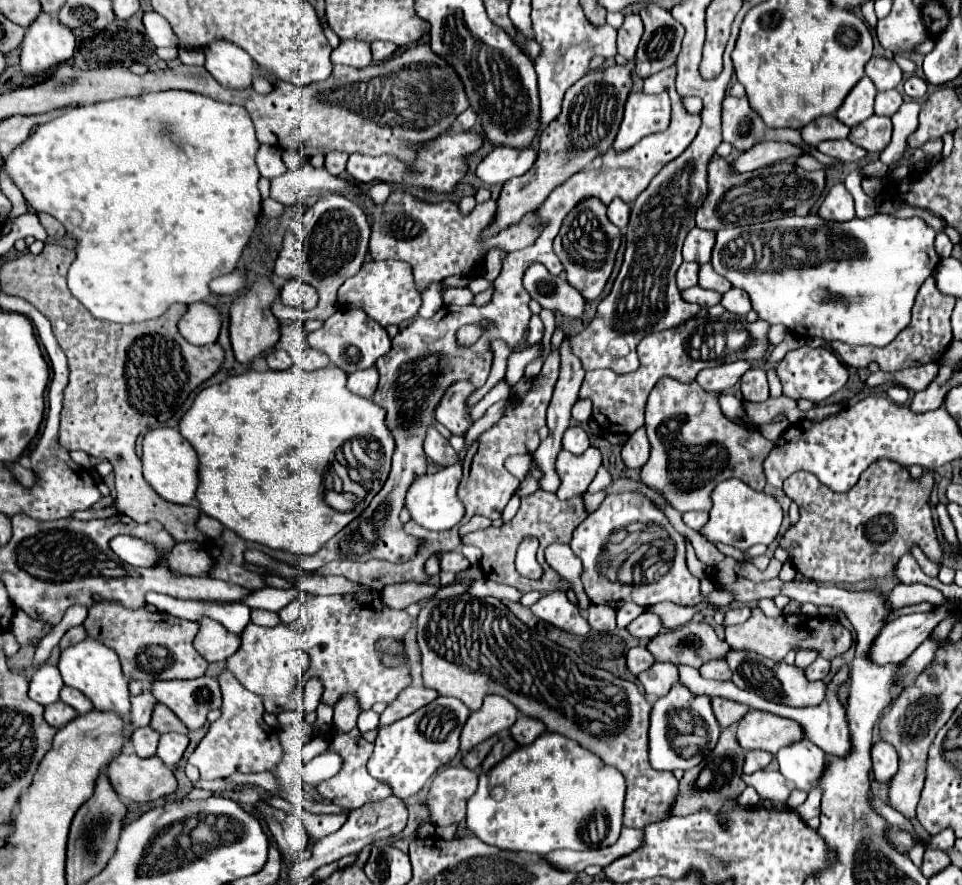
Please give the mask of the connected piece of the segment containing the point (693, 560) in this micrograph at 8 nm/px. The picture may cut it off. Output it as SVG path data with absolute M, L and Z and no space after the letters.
M686 537L686 562L691 574L698 579L707 579L712 572L712 567L702 563L697 559L694 548L691 545L690 540Z

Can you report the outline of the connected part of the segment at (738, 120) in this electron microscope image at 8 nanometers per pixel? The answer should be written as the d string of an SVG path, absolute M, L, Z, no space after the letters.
M727 95L727 99L723 101L721 125L723 125L723 141L727 141L729 145L733 145L733 149L737 149L737 151L747 151L747 149L751 149L753 145L757 145L757 143L761 143L761 141L781 141L781 143L791 143L791 145L799 147L803 155L811 155L811 157L815 157L815 159L817 159L819 163L823 163L823 165L831 165L838 161L835 158L819 153L813 145L805 143L799 129L771 129L771 127L767 127L767 125L763 123L763 119L759 117L759 113L757 113L755 109L751 109L747 97Z

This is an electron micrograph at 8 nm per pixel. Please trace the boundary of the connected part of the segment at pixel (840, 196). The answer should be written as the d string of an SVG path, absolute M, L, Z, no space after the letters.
M837 183L831 187L831 191L827 193L827 197L819 207L819 215L823 219L833 219L833 221L849 221L855 217L853 197L843 183Z

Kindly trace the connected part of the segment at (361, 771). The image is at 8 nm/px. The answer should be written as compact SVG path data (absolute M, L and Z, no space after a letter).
M353 729L351 733L345 733L345 735L337 735L337 737L331 737L331 745L329 745L333 751L337 751L341 757L343 757L343 769L317 785L317 791L321 797L329 799L331 803L347 809L347 811L355 811L359 807L363 807L365 803L369 801L379 801L379 799L387 799L391 793L389 793L389 787L385 787L383 783L377 783L377 779L373 779L369 773L367 773L367 759L371 757L371 743L367 743L359 729Z

